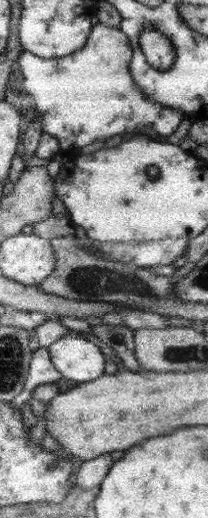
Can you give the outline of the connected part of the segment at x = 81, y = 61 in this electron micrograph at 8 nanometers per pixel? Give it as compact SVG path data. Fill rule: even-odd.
M99 22L91 28L85 45L65 57L42 59L23 52L18 58L23 73L23 81L18 86L38 114L37 126L54 135L63 151L133 131L170 136L183 121L184 113L180 109L150 101L133 83L129 73L132 46L119 26L109 27Z

